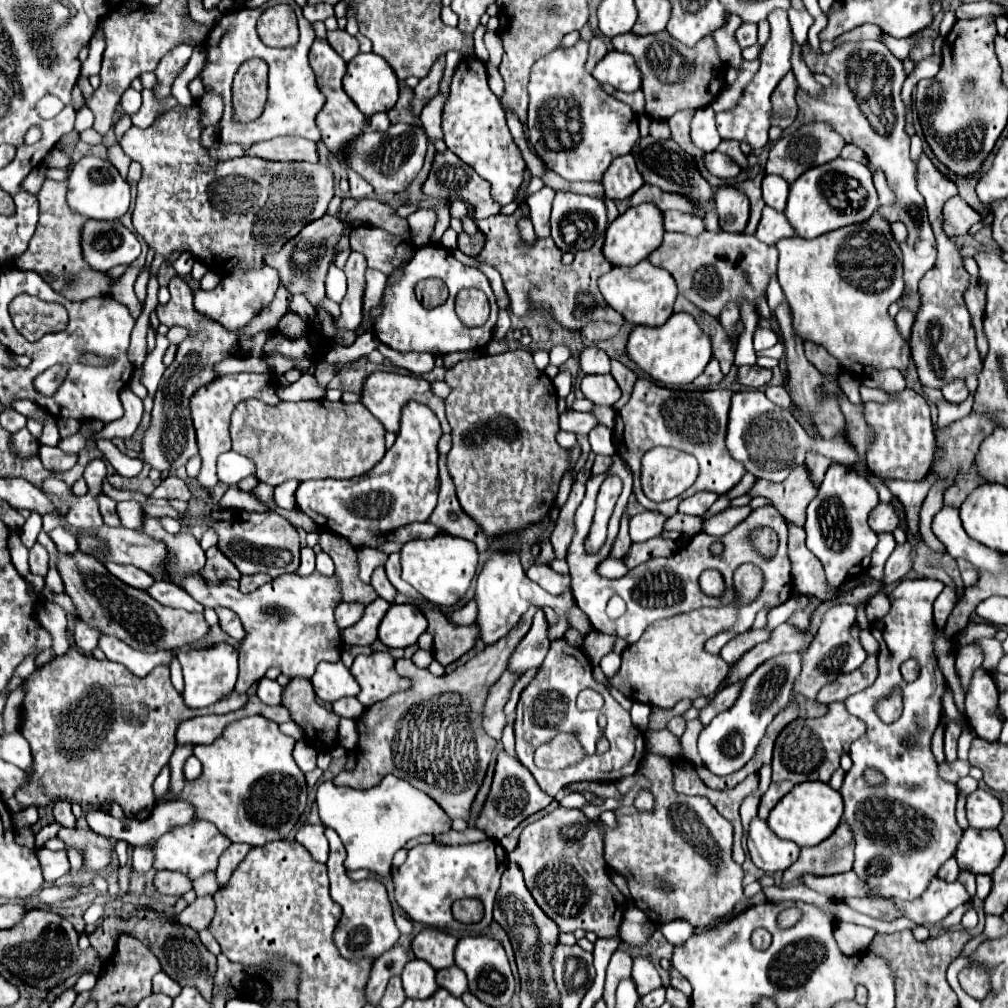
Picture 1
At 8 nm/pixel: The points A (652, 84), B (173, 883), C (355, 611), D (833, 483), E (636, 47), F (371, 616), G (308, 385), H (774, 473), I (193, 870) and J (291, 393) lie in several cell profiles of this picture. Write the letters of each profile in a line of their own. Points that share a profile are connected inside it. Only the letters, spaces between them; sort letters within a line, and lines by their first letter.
A E
B
C
D
F
G J
H
I

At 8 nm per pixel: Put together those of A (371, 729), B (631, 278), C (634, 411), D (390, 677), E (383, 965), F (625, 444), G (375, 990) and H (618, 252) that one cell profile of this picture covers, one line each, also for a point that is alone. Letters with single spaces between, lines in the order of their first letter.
A
B
C F
D
E G
H

